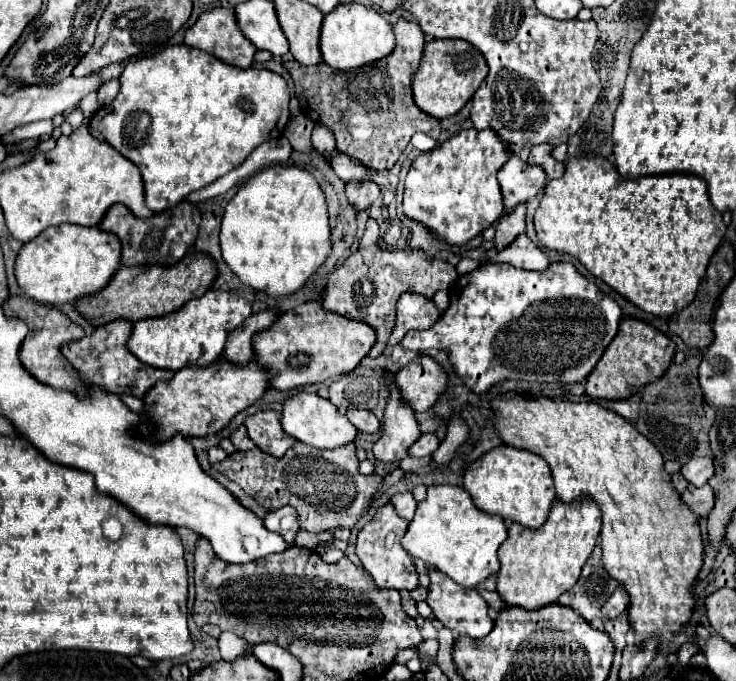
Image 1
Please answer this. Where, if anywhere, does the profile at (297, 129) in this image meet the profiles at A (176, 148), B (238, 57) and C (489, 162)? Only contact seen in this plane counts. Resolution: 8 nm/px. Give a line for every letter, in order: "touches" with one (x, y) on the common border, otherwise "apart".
A: touches (285, 125)
B: apart
C: apart

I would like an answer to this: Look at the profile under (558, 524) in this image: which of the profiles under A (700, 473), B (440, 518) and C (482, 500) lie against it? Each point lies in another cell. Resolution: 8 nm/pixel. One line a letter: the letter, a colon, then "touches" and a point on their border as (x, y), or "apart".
A: apart
B: touches (498, 550)
C: touches (534, 528)

